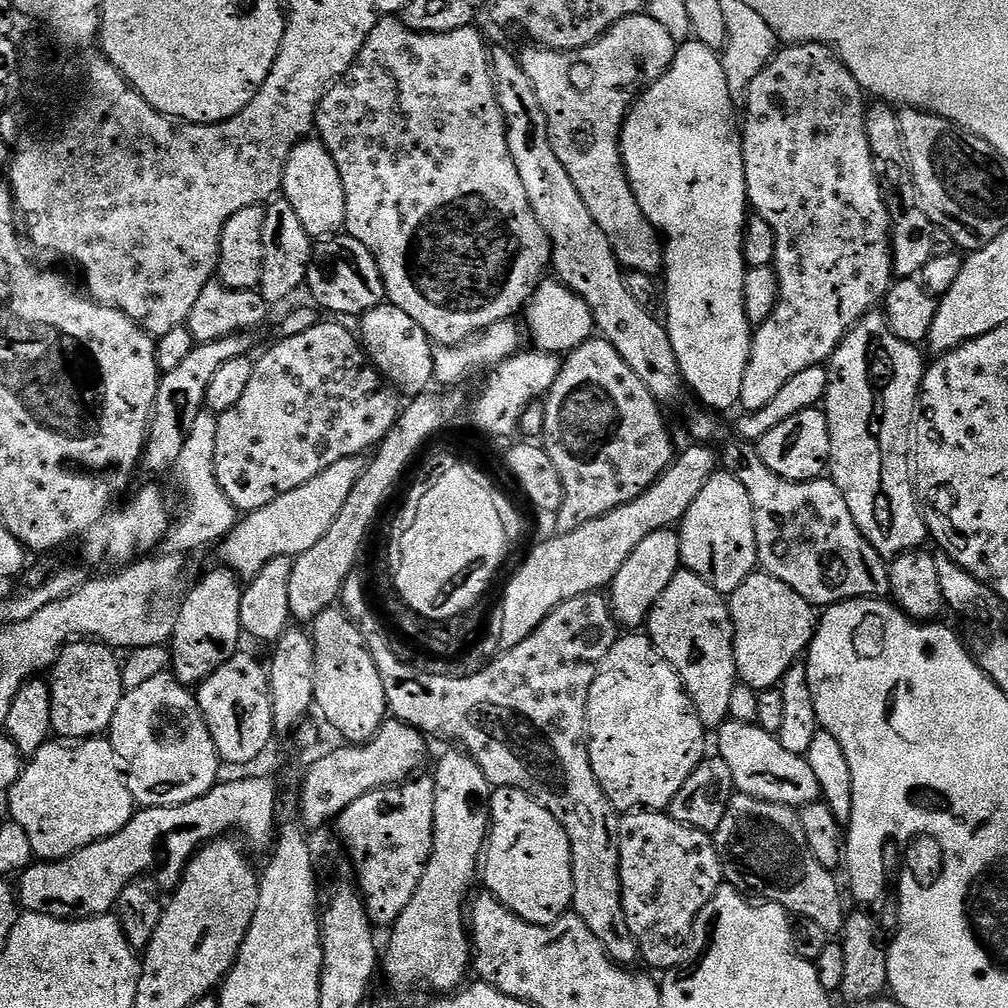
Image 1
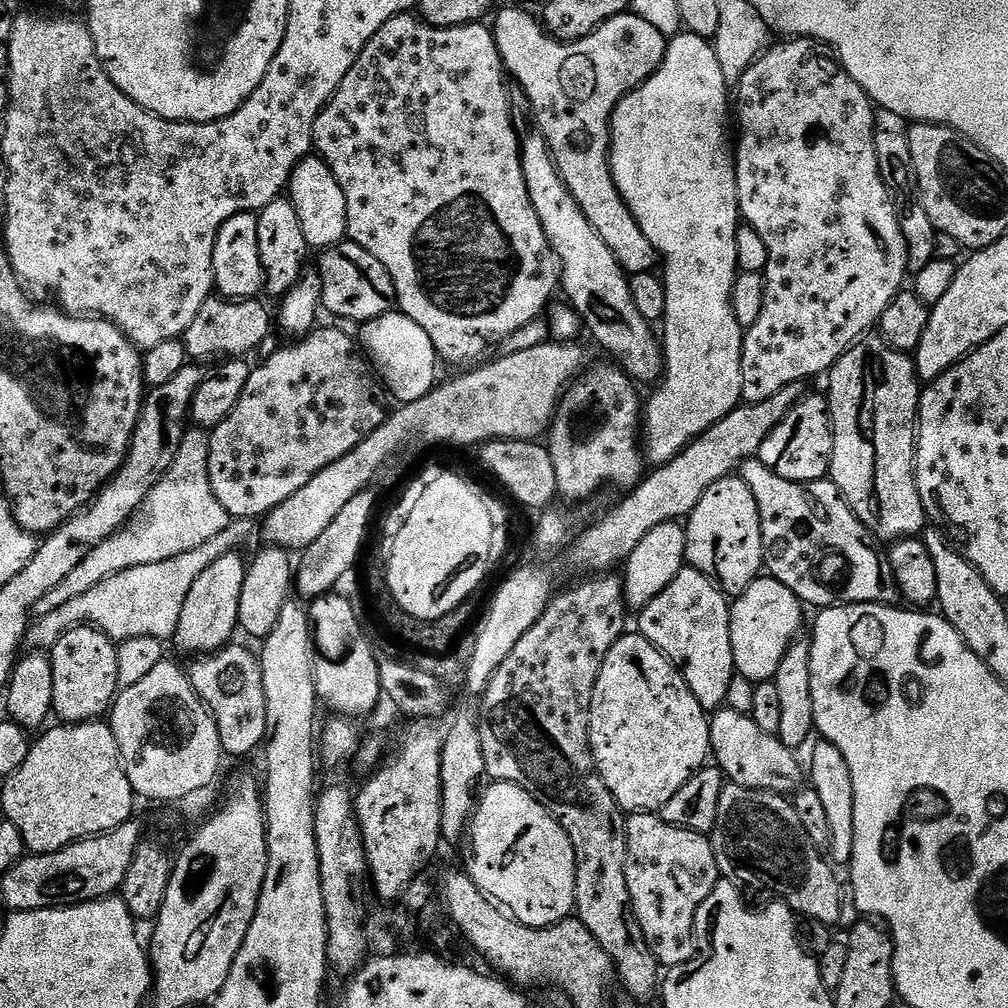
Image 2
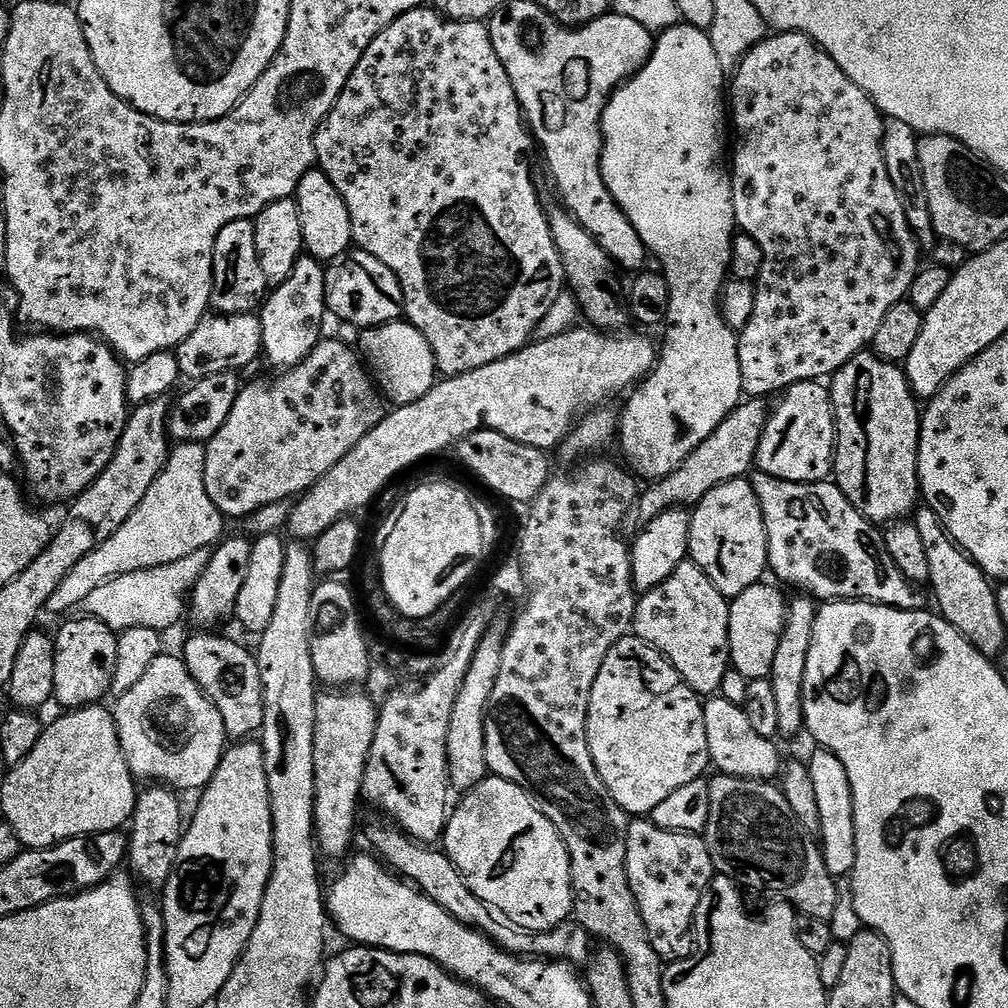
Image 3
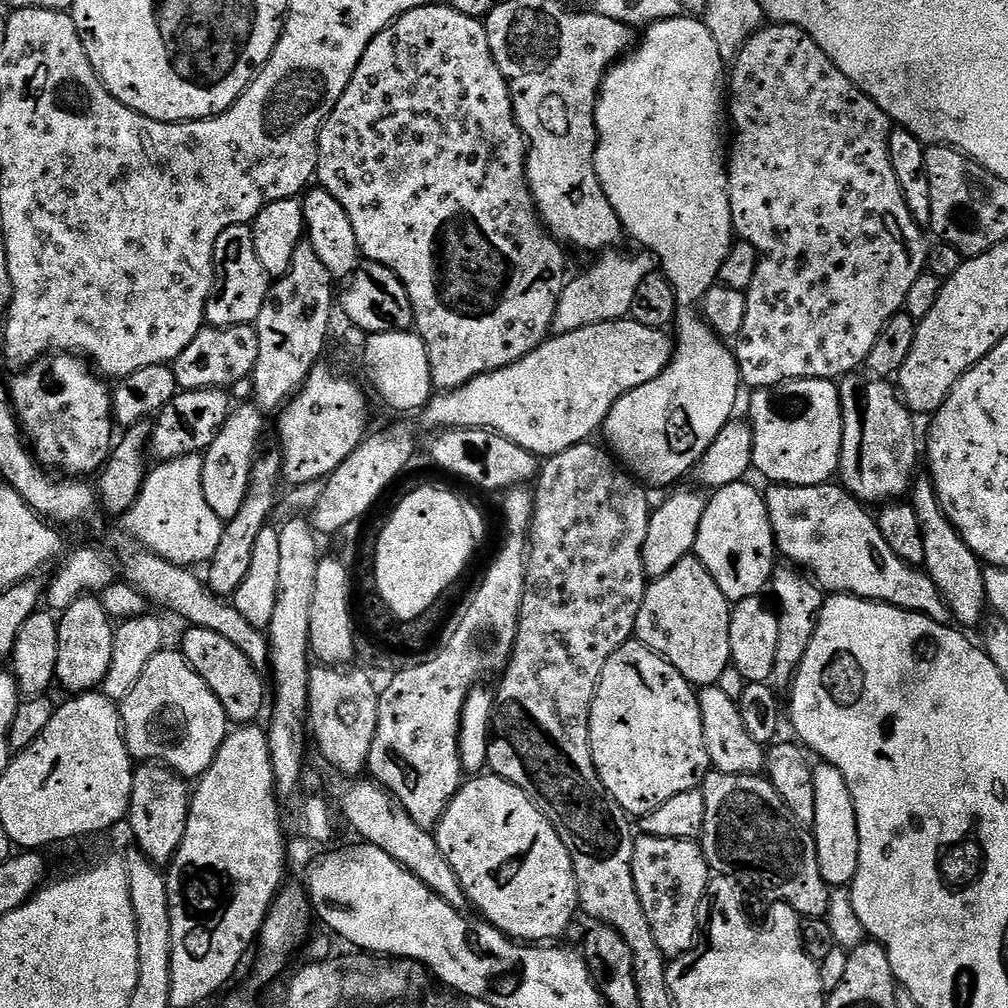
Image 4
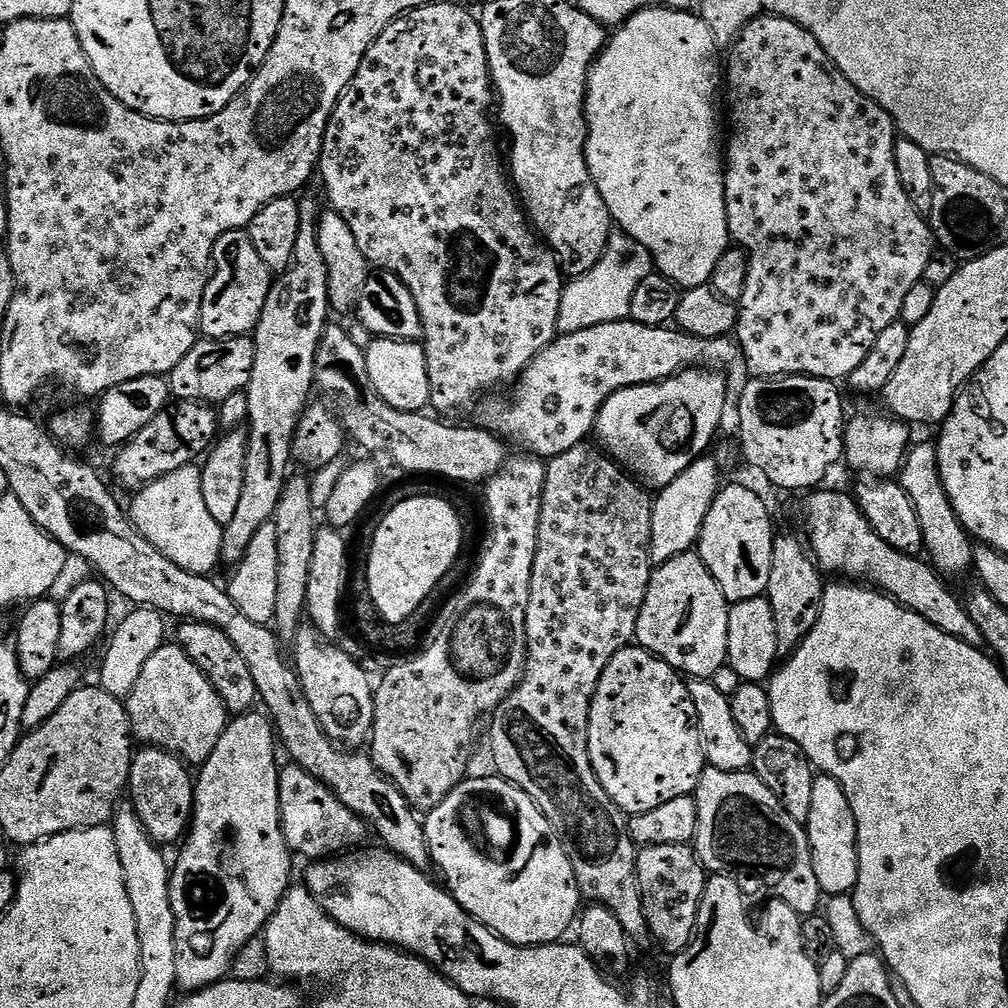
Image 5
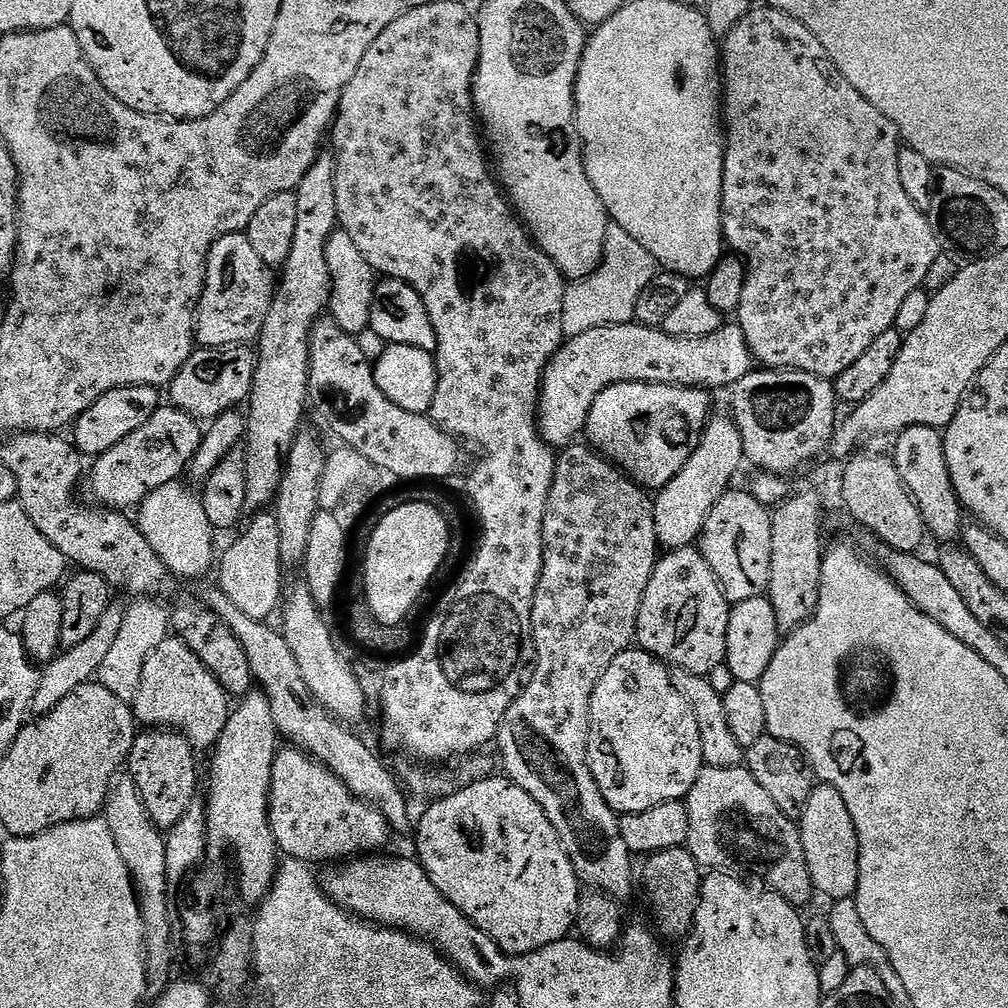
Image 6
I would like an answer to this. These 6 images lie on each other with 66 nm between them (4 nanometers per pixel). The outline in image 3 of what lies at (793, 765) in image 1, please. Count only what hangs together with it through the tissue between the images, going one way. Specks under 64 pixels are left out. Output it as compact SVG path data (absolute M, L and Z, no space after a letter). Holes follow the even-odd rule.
M716 694L703 701L704 721L706 722L706 742L708 759L717 773L725 776L737 776L743 780L763 780L772 782L781 775L782 759L773 741L762 738L746 719L743 707L734 702L726 702L723 696Z

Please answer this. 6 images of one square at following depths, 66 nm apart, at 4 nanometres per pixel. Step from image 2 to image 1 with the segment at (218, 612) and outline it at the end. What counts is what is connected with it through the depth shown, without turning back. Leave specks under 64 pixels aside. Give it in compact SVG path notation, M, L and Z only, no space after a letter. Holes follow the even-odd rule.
M217 566L208 572L178 604L174 634L170 641L170 668L176 679L189 686L203 684L222 662L241 651L240 627L241 581L230 568Z

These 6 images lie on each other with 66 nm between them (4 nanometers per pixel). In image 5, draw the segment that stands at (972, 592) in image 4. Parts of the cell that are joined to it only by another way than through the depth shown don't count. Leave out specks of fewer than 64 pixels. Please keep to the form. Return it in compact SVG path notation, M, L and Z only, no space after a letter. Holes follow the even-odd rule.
M913 443L909 447L898 473L898 482L902 490L906 490L910 502L914 502L914 514L918 514L918 526L922 526L924 552L932 567L945 578L969 571L972 568L974 541L962 526L958 514L954 514L954 506L950 506L950 498L942 486L935 443Z

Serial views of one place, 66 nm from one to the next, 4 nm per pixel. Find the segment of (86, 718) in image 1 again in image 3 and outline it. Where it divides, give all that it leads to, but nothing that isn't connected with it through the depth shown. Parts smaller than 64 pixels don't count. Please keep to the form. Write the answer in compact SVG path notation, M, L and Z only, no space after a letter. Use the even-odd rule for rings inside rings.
M80 614L77 620L68 620L60 628L60 633L55 633L56 653L54 654L54 690L52 695L55 703L61 704L61 709L88 708L91 704L100 704L103 696L112 691L114 670L118 666L118 636L110 630L110 626L101 620L87 614Z

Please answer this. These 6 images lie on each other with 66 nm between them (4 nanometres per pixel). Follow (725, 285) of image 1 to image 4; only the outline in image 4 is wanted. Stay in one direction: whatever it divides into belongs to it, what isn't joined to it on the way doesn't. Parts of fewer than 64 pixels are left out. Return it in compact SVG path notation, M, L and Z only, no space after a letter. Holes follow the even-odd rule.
M685 14L678 18L663 20L657 24L647 25L643 29L644 41L635 45L631 54L625 55L623 59L612 65L604 76L604 82L600 86L600 98L596 102L596 173L598 182L620 219L620 225L624 227L625 233L640 243L641 249L647 250L658 261L659 271L674 286L676 303L680 309L676 313L674 321L674 351L672 360L654 378L654 382L646 382L646 386L638 386L630 390L610 410L610 414L604 420L602 436L608 439L607 447L614 453L615 459L631 475L645 485L653 484L656 488L664 488L667 484L672 484L675 480L680 480L684 475L691 473L695 469L709 446L718 438L722 426L726 426L728 421L733 419L736 408L736 399L742 393L740 383L740 371L733 349L728 348L723 339L712 331L710 325L704 321L703 315L696 312L692 307L697 307L698 302L703 301L706 290L710 290L717 284L722 270L722 262L726 262L726 254L730 254L734 243L734 229L732 227L732 211L730 210L730 194L728 193L728 166L726 163L726 144L724 148L724 124L726 128L726 63L721 54L718 54L718 45L714 42L714 36L710 34L705 21L700 18L693 18Z

